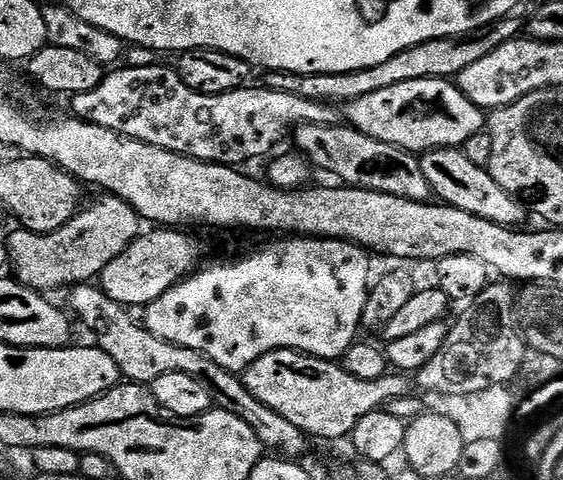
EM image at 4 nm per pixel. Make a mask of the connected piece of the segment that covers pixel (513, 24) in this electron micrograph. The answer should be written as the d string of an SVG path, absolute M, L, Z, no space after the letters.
M515 16L498 18L496 22L477 28L473 32L429 40L425 44L405 48L405 52L397 52L397 56L389 56L389 60L381 64L373 64L373 68L361 68L353 72L336 74L286 74L283 70L268 70L262 75L264 77L262 85L269 90L308 98L310 102L346 104L358 100L360 96L381 92L381 88L390 88L393 84L405 84L405 80L425 80L426 78L455 80L461 72L465 72L465 68L469 68L469 64L477 64L477 60L501 48L501 44L520 37L521 22L517 19L518 17Z

